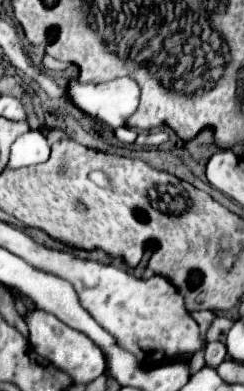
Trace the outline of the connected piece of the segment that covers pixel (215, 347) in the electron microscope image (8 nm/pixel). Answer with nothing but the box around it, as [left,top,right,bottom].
[204,341,227,367]

